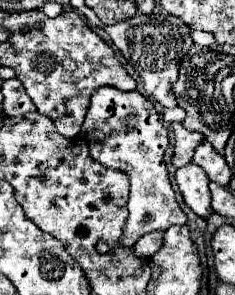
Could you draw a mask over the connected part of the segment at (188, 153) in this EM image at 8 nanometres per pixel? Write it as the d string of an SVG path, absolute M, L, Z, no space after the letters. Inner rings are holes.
M171 123L173 133L175 133L175 155L173 155L173 165L181 167L187 165L193 157L193 149L203 141L203 137L197 131L187 131L181 123Z

